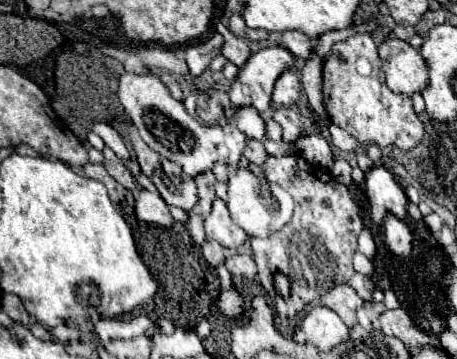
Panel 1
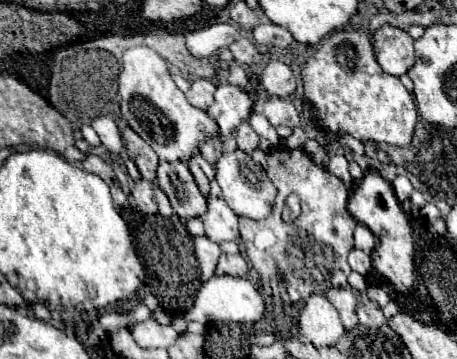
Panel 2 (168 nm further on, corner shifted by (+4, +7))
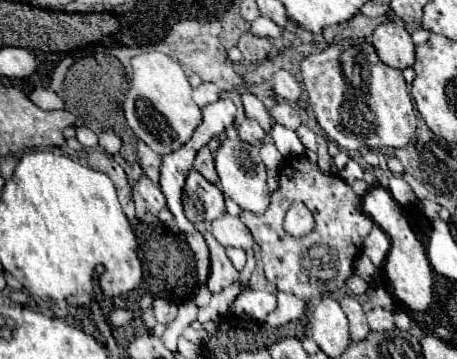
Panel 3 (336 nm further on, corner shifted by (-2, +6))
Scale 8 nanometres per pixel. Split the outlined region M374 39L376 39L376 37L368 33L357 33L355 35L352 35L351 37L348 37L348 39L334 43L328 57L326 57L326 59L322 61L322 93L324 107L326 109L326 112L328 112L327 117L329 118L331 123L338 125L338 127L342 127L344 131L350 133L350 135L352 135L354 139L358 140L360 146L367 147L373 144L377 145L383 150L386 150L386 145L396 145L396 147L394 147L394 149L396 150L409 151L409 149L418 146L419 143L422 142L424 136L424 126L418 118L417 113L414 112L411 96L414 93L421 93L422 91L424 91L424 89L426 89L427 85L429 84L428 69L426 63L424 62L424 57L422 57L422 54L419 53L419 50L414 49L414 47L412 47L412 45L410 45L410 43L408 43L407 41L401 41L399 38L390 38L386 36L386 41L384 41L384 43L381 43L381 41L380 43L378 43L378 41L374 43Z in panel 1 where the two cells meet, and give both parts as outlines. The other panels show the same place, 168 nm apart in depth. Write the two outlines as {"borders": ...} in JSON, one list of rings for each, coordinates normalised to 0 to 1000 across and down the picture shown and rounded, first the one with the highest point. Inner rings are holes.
{"borders":[[[[781,92],[751,114],[726,125],[724,142],[707,167],[707,287],[718,312],[724,343],[748,354],[753,365],[766,370],[775,387],[783,390],[788,407],[825,404],[845,418],[845,404],[867,404],[862,415],[895,421],[923,396],[928,379],[928,351],[906,312],[899,267],[873,265],[845,234],[842,203],[836,167],[829,156],[827,114],[818,120],[818,97],[805,92]]],[[[849,100],[842,109],[845,114],[840,120],[832,114],[827,128],[849,242],[860,259],[891,267],[928,253],[939,234],[939,203],[923,150],[891,114],[877,114],[873,106],[853,106]]]]}

